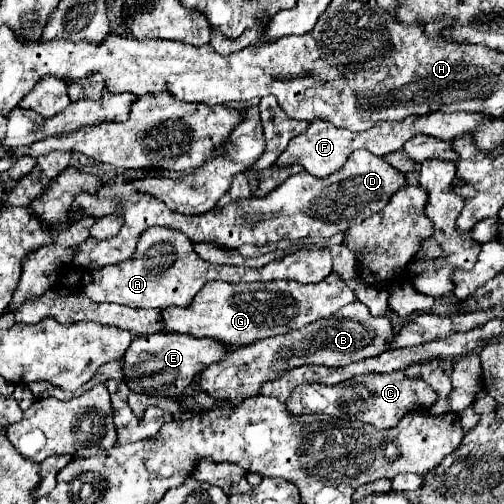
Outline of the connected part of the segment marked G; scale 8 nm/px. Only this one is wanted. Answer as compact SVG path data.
M331 273L321 283L303 285L297 281L271 281L271 283L207 283L193 299L189 307L169 307L163 311L165 331L185 333L191 337L211 337L225 345L239 347L249 345L255 339L271 335L285 335L293 329L301 329L317 319L331 317L347 303L357 301L353 291Z

